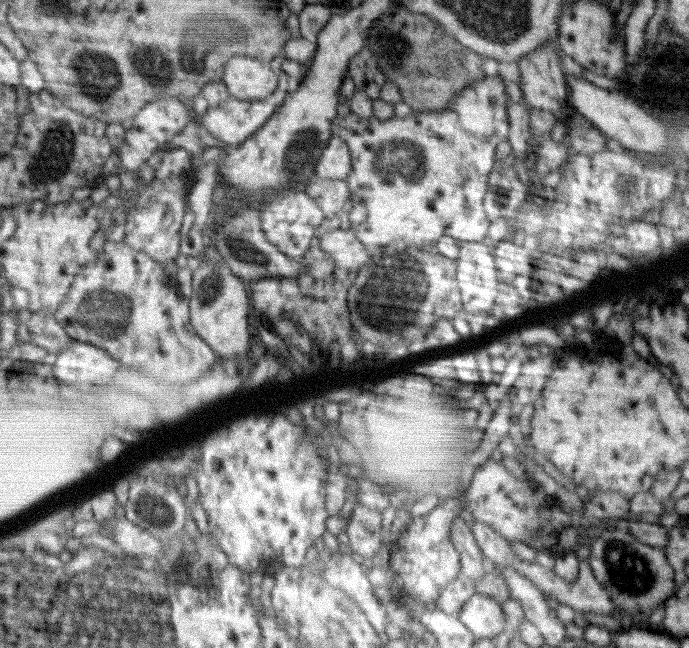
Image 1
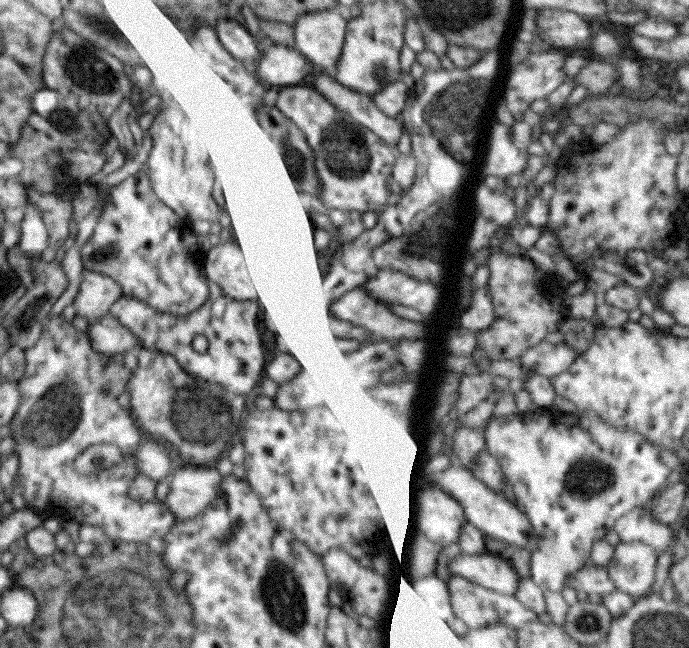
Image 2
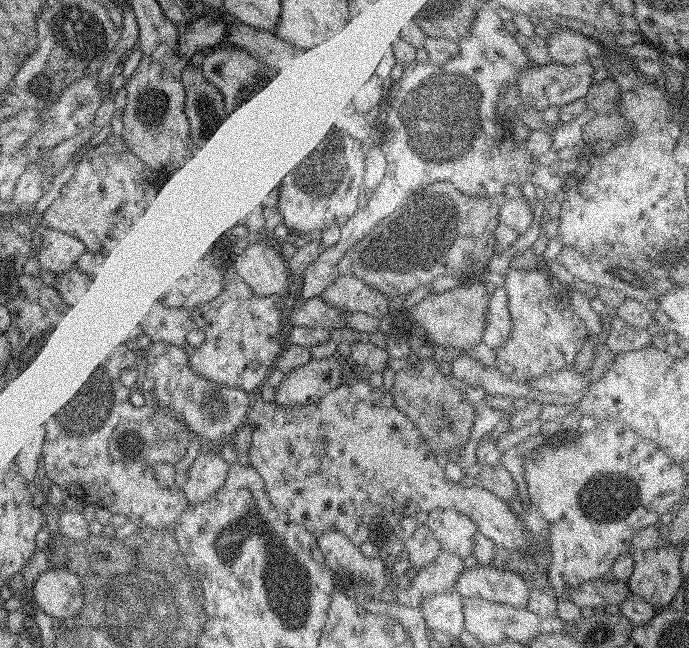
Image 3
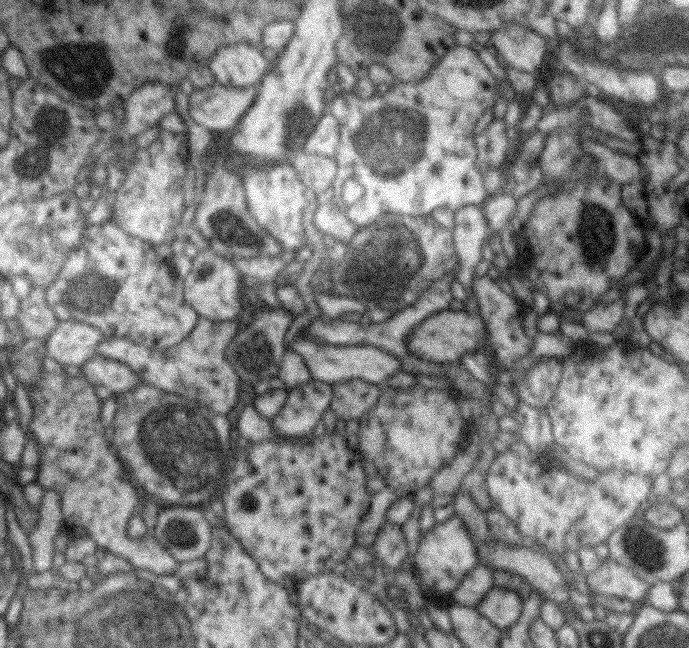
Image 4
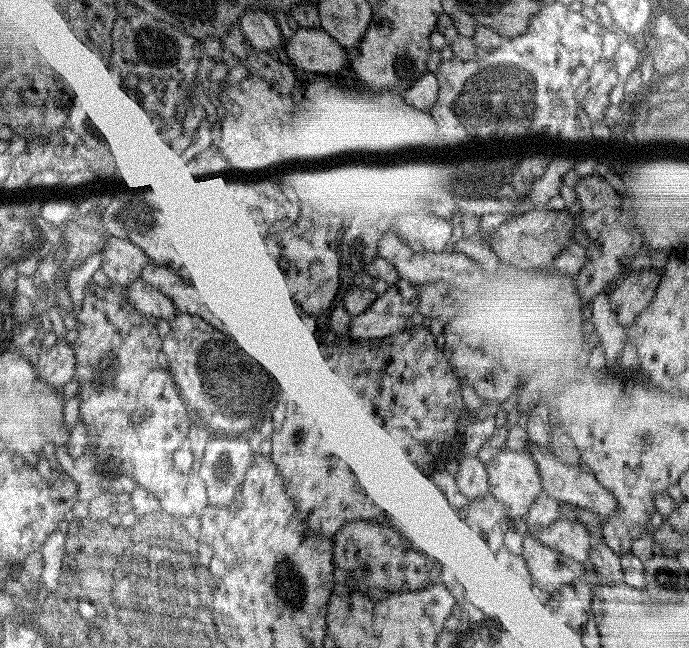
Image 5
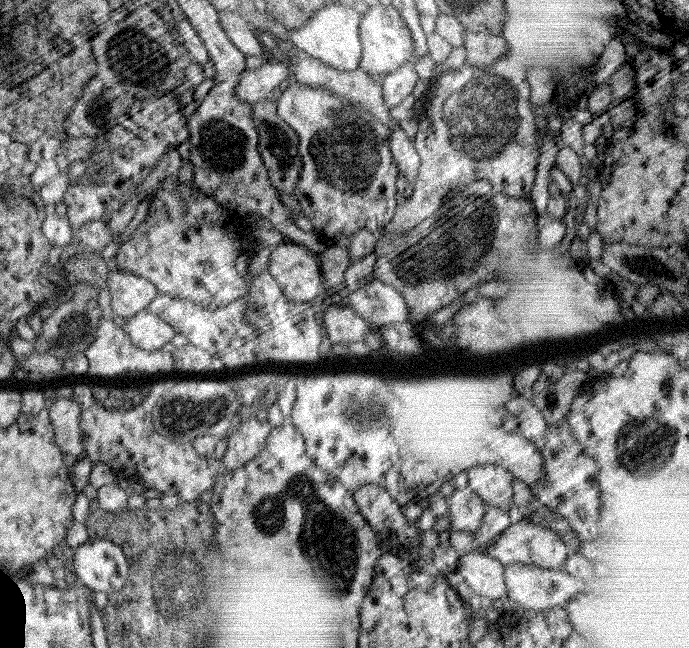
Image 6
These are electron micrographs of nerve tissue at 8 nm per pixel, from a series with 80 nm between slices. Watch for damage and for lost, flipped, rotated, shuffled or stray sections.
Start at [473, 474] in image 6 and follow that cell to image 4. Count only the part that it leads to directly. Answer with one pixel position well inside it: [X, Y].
[445, 554]

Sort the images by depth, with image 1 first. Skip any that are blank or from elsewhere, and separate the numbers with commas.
1, 4, 5, 2, 3, 6

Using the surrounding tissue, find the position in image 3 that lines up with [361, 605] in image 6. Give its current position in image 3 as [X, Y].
[317, 640]

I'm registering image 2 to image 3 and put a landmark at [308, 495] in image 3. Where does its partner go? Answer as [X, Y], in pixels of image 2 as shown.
[305, 504]

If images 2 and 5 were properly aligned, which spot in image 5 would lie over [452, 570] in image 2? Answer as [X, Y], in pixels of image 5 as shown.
[523, 538]

